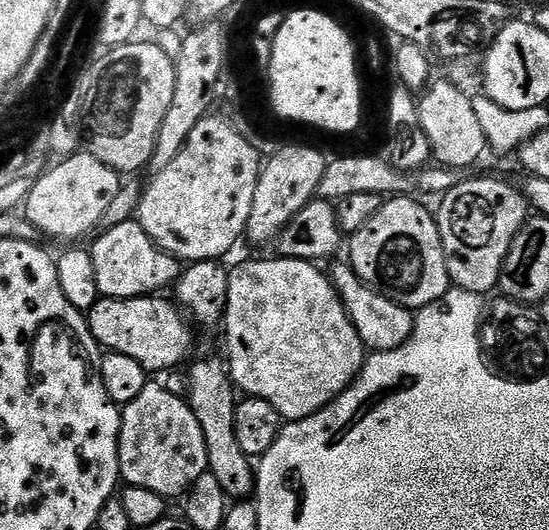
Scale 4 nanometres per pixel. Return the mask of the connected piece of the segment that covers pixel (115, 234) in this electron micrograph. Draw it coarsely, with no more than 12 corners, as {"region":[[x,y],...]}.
{"region":[[132,218],[90,245],[100,297],[170,289],[172,256]]}

